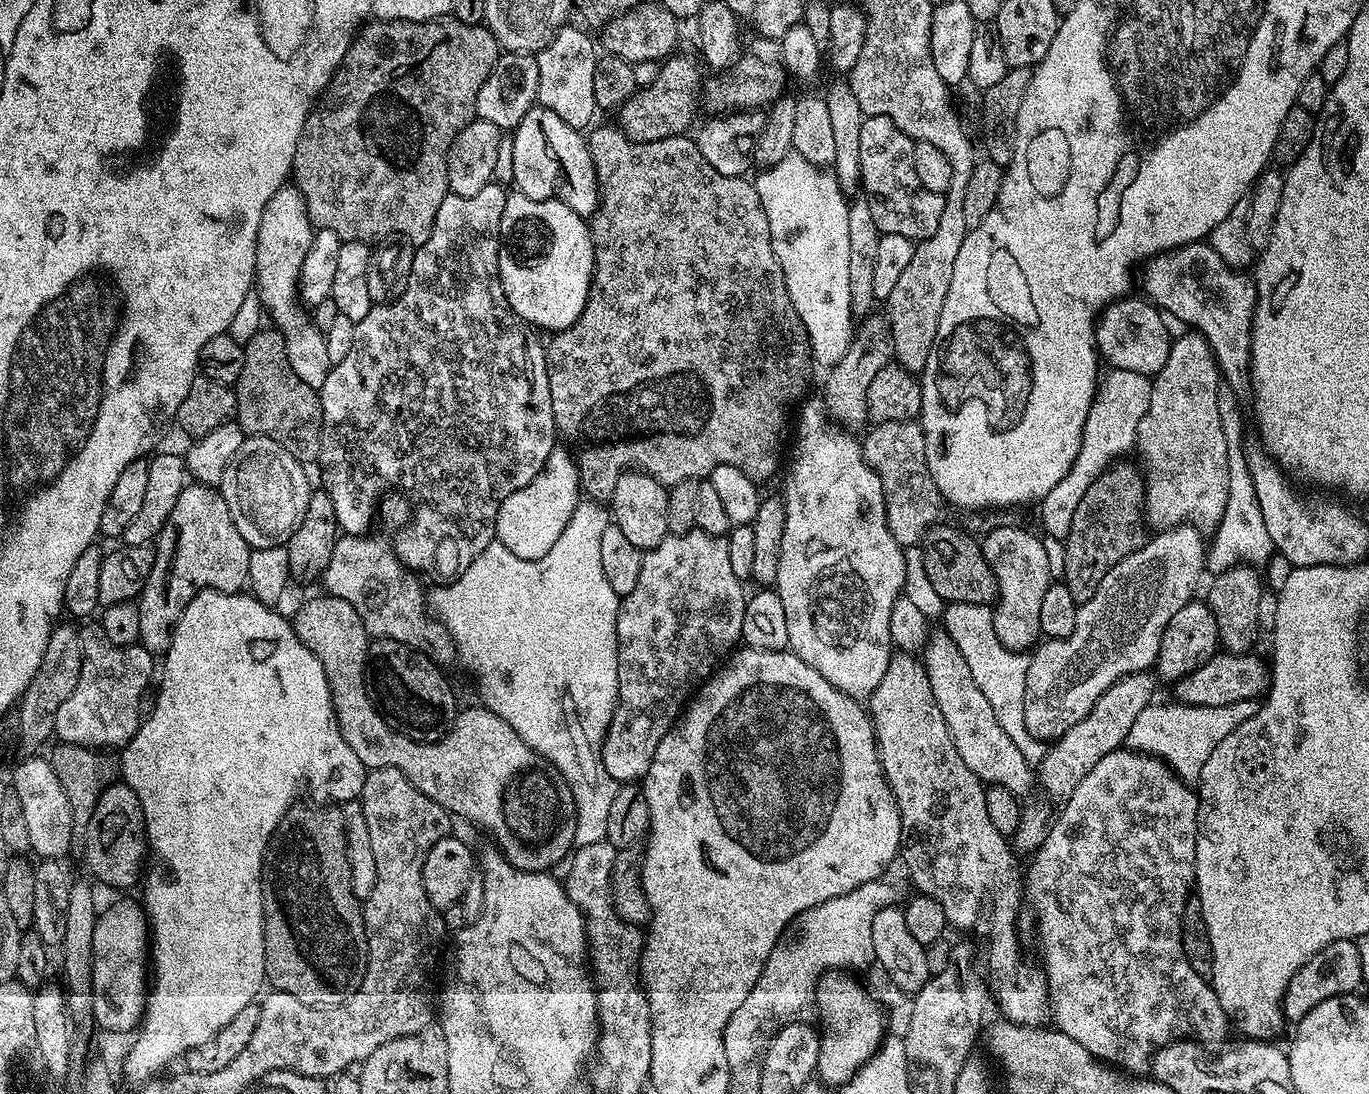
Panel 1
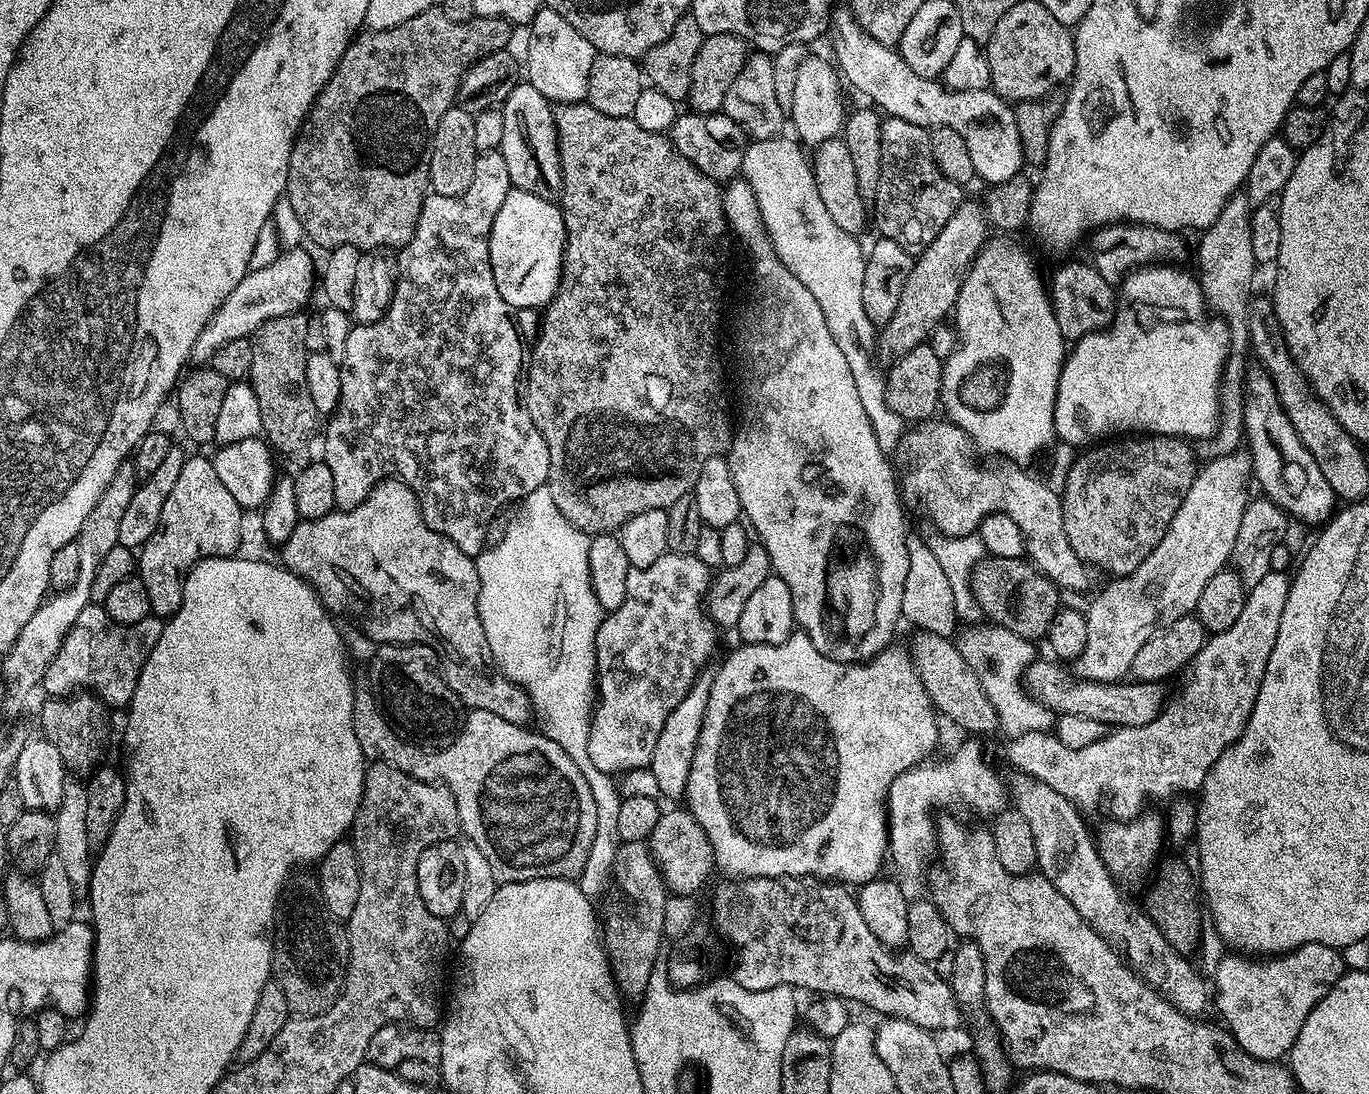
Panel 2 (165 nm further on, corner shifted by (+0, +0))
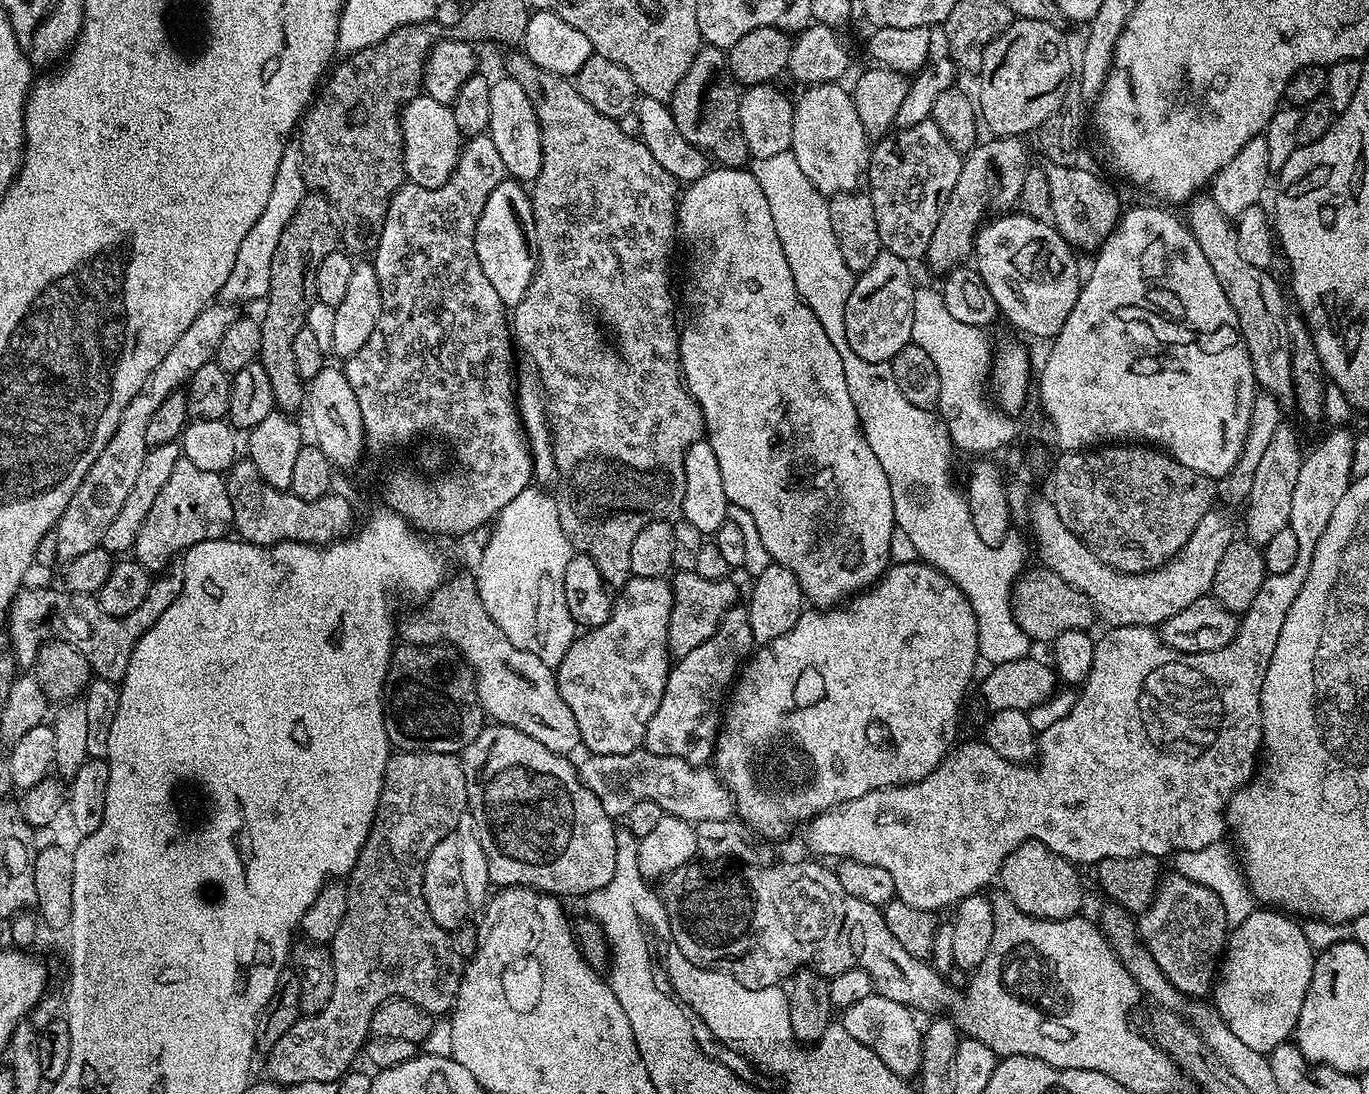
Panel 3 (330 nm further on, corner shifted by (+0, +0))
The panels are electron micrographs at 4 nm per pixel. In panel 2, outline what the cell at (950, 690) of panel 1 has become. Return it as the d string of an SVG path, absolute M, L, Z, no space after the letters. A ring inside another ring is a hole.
M1023 774L1015 778L1017 780L1010 784L1010 800L1016 803L1013 804L1015 811L1026 818L1030 834L1034 834L1036 868L1052 883L1054 890L1082 914L1088 925L1131 965L1143 983L1159 992L1181 1015L1203 1017L1200 1015L1210 1008L1209 985L1207 988L1203 978L1188 965L1189 961L1162 938L1158 926L1154 926L1143 911L1130 908L1124 902L1117 881L1101 861L1093 833L1088 833L1080 810L1044 782Z

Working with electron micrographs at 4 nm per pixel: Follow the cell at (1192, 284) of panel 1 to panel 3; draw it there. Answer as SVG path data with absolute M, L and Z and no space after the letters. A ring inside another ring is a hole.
M1045 163L1043 169L1050 182L1051 223L1073 249L1095 253L1121 218L1119 198L1083 166L1071 168Z

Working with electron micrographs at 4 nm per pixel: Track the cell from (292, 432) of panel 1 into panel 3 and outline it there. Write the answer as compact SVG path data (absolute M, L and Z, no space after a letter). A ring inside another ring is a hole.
M309 191L301 200L297 212L282 230L278 248L270 265L270 286L264 316L259 317L262 330L262 350L258 363L270 378L273 405L279 411L296 414L306 404L306 381L298 374L294 363L294 334L305 327L307 312L316 300L316 275L326 254L337 251L341 243L340 229L334 219L332 205L325 196Z

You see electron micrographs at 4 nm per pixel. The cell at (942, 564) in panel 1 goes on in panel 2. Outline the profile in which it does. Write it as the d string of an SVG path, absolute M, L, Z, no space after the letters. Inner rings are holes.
M985 558L973 568L970 579L980 611L985 617L989 616L987 619L993 625L1033 642L1043 641L1047 637L1050 622L1054 622L1056 613L1062 607L1062 592L1045 578L1039 568L1024 558Z

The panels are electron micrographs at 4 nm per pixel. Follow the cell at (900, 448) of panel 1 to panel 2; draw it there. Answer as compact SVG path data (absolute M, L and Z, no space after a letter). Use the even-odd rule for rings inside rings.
M933 418L909 427L898 442L894 453L894 460L898 465L898 488L902 493L903 503L909 509L917 508L918 511L925 512L929 522L936 527L933 529L942 536L973 535L990 514L995 512L1006 514L1006 518L1014 518L1014 522L1018 522L1018 530L1022 530L1027 559L1044 573L1045 578L1051 580L1065 593L1086 591L1092 584L1093 573L1089 565L1083 564L1078 554L1074 554L1066 538L1066 526L1060 505L1061 495L1052 490L1043 479L1035 480L1030 473L1024 472L1028 470L1015 462L975 464L972 461L973 448L974 445L968 439L968 435L947 418Z

